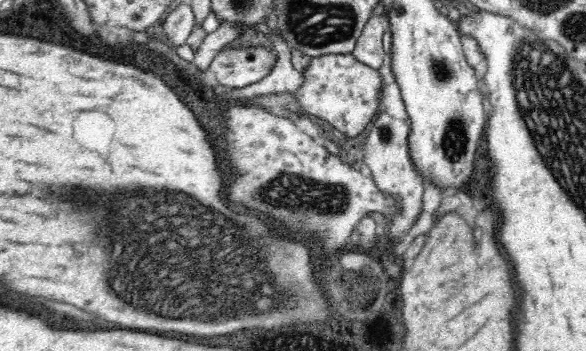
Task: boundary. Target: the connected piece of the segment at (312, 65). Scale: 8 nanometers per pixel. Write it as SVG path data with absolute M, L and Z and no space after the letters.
M353 53L311 56L301 73L304 82L294 95L304 110L309 115L317 116L323 126L329 124L339 133L357 138L377 116L385 87L381 74L379 70L359 62Z

